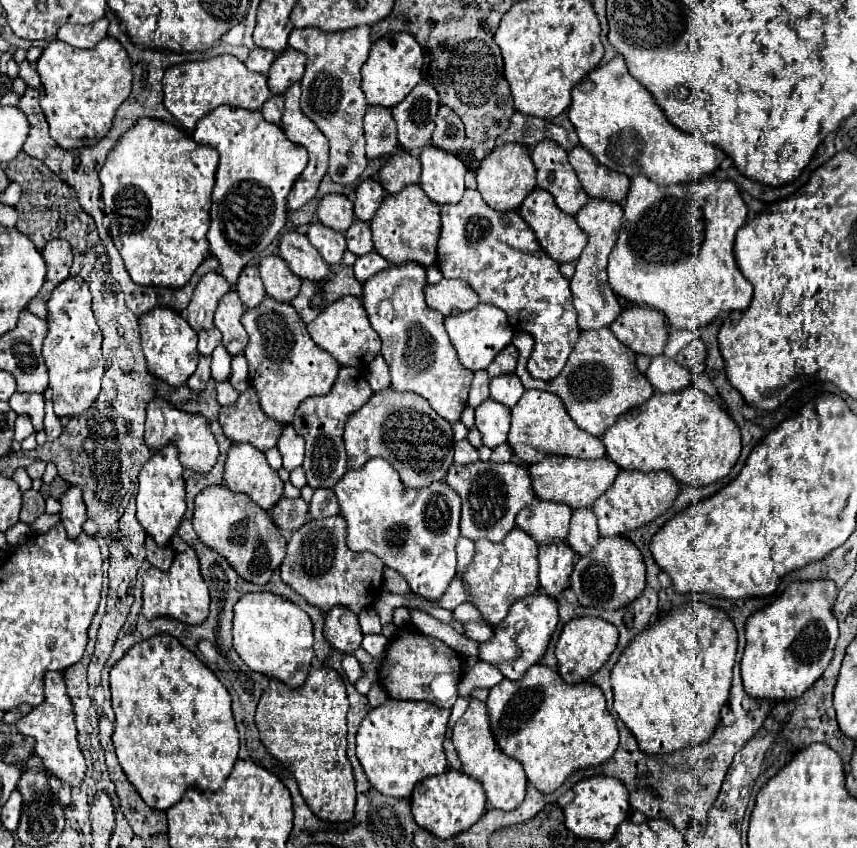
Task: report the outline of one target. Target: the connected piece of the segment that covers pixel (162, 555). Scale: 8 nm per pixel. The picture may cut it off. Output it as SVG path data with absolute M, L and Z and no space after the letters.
M150 536L146 538L146 560L150 562L150 566L160 568L160 570L168 570L174 556L176 556L176 552L172 550L172 546L160 548Z

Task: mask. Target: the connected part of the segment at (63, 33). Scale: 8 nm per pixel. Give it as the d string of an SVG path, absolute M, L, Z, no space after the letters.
M102 18L94 24L88 24L88 26L80 26L80 24L64 24L56 38L70 44L70 46L76 46L76 48L92 48L96 46L100 40L106 38L106 32L108 32L108 18Z

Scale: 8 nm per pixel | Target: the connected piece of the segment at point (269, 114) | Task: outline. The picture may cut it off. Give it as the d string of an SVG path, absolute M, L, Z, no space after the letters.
M272 96L270 100L266 100L266 104L262 106L262 116L272 122L272 124L280 124L282 112L284 112L284 96Z

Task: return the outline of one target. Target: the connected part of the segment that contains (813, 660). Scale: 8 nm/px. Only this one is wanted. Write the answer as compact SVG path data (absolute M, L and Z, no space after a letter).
M830 580L794 582L770 606L756 610L746 622L742 682L752 698L792 700L802 696L826 670L838 640L838 620L832 616L838 588Z

